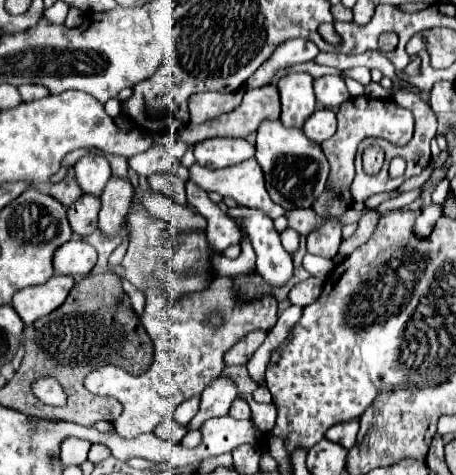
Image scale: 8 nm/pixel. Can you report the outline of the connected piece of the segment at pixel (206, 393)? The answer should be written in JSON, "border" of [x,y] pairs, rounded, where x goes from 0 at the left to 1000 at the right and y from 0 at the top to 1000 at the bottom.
{"border":[[[493,787],[485,796],[471,796],[471,804],[463,804],[454,821],[445,821],[436,867],[414,888],[414,905],[432,905],[454,880],[493,876],[515,838],[520,838],[515,804],[507,804],[507,796],[498,796]]]}

